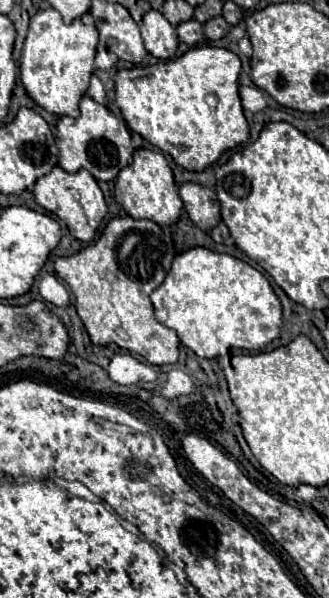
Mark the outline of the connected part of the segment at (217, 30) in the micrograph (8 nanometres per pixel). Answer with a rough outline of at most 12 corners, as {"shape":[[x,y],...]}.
{"shape":[[222,16],[204,24],[208,40],[220,40],[230,32]]}

